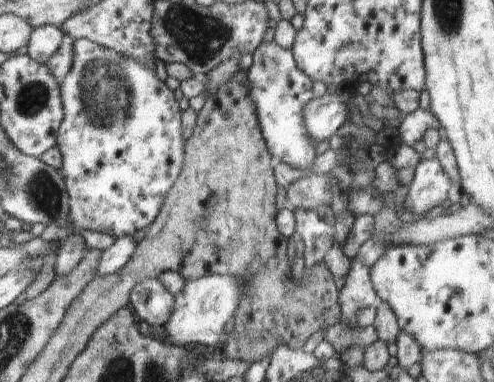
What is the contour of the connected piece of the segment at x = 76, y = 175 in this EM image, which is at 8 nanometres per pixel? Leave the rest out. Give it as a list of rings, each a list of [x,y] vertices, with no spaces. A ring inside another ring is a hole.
[[[78,38],[73,41],[73,64],[70,71],[60,83],[61,100],[63,103],[63,120],[57,131],[56,147],[62,156],[61,173],[64,178],[65,188],[69,195],[69,222],[73,229],[90,229],[107,233],[118,239],[122,236],[132,236],[135,231],[149,226],[158,215],[164,198],[169,189],[174,185],[183,164],[185,152],[185,139],[182,135],[181,115],[179,101],[176,101],[172,90],[164,83],[164,74],[161,66],[147,68],[145,65],[135,62],[132,58],[119,57],[114,50],[98,45],[86,38]]]

